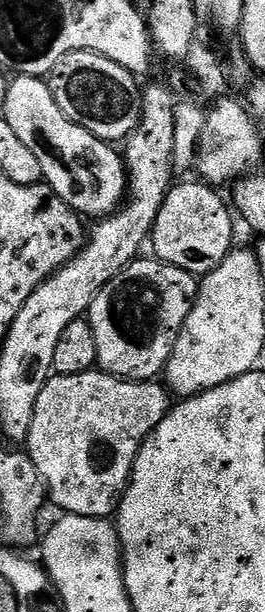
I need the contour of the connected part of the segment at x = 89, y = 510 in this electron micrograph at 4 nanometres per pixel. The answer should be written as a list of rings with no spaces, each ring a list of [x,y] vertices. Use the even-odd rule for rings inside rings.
[[[100,370],[50,376],[39,394],[39,402],[35,402],[35,418],[31,418],[27,441],[29,457],[45,479],[48,499],[52,503],[54,500],[62,508],[60,511],[70,516],[100,520],[112,517],[117,511],[119,497],[129,484],[135,458],[143,442],[149,439],[153,428],[163,422],[170,407],[170,393],[161,382],[122,380],[119,376],[111,376]]]

